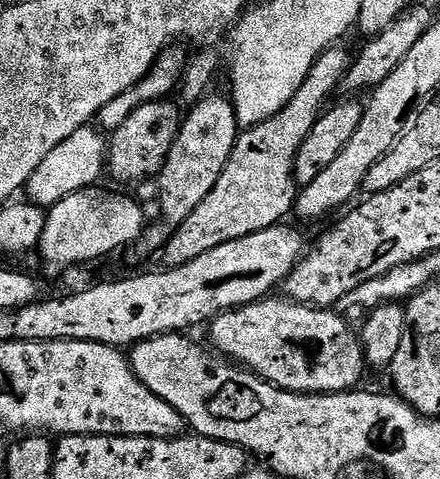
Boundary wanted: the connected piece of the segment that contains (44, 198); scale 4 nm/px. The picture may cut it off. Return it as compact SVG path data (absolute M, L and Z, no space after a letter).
M85 127L68 135L68 139L64 139L58 147L48 151L40 167L32 171L24 190L30 204L49 207L60 203L60 199L68 199L68 195L97 186L94 184L97 183L98 176L104 173L107 148L107 138L97 128Z

